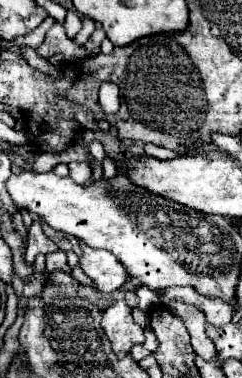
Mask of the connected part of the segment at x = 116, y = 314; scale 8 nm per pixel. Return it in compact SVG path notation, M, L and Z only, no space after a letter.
M117 301L103 313L101 327L109 335L111 347L117 355L127 355L133 345L145 343L143 329L133 321L131 307L125 301Z

